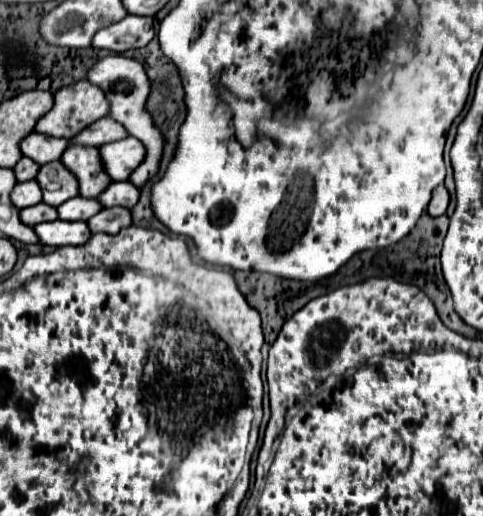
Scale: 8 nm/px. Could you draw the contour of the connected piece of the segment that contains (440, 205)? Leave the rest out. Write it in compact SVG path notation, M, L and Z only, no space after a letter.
M439 186L439 188L435 190L435 194L433 194L431 202L429 202L427 212L429 212L429 216L433 216L433 218L435 218L435 216L445 214L447 206L449 206L449 192L447 192L447 188L445 188L445 186Z

